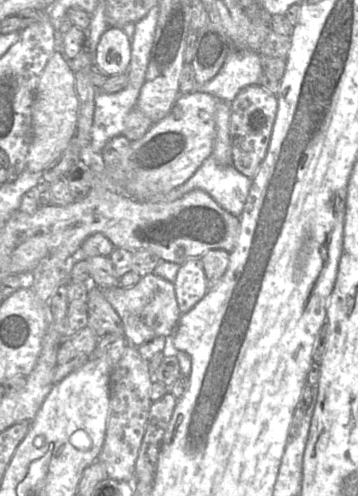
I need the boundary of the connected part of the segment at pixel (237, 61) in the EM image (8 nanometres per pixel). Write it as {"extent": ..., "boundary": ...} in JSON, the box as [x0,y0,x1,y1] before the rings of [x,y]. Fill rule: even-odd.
{"extent":[195,44,263,103],"boundary":[[[231,44],[218,74],[210,81],[196,85],[195,91],[208,93],[221,101],[231,103],[243,88],[260,85],[263,73],[257,51],[235,48]]]}

